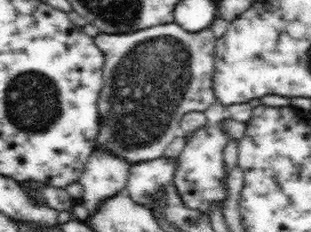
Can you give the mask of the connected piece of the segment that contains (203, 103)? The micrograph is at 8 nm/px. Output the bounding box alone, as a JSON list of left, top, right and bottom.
[93,22,217,164]

